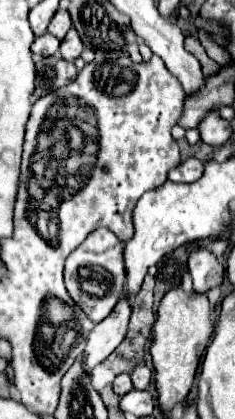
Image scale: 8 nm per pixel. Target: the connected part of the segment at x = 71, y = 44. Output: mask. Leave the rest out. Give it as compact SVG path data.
M74 28L68 30L64 40L60 42L60 50L58 52L68 62L74 62L80 56L80 52L82 52L82 40L80 40L80 36L78 36L78 32Z

